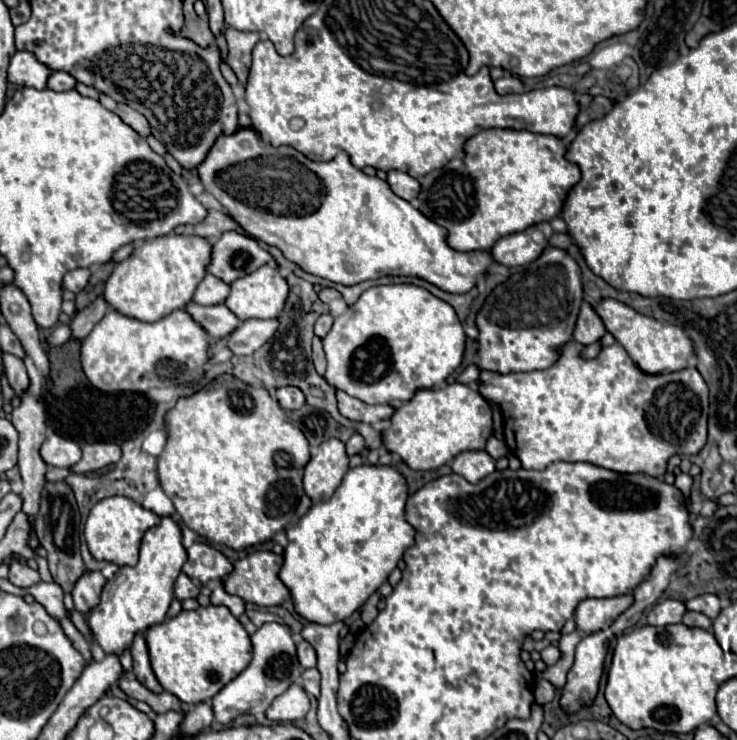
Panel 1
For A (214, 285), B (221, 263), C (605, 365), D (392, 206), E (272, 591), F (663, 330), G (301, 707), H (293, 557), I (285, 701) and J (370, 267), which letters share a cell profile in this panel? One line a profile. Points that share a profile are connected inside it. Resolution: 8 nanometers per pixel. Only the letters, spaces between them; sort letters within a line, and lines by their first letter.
A
B
C
D J
E
F
G I
H

